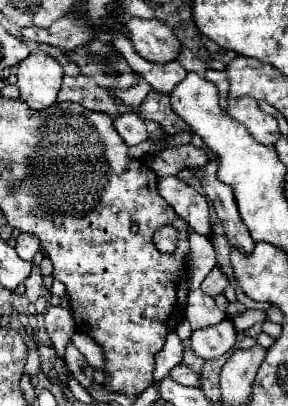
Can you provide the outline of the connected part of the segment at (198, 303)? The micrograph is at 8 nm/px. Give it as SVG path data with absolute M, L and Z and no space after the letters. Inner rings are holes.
M191 291L187 297L185 317L191 323L191 329L209 327L221 323L227 316L221 309L215 307L215 301L201 291Z

